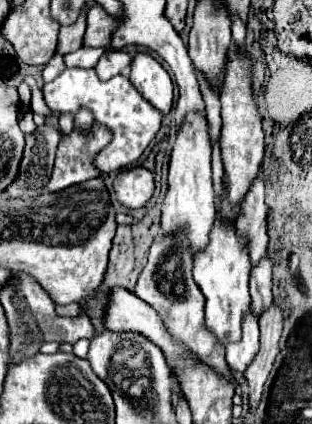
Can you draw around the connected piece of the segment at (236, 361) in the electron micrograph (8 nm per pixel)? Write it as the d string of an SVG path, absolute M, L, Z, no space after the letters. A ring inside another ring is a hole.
M249 305L249 311L245 311L245 321L243 321L243 339L237 343L229 343L227 347L227 363L237 369L245 371L247 363L255 357L259 347L259 327L257 327L257 315L253 315L253 309Z

